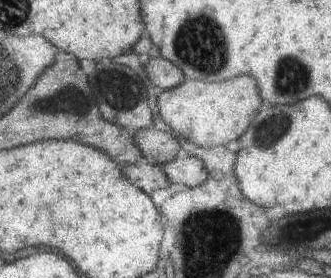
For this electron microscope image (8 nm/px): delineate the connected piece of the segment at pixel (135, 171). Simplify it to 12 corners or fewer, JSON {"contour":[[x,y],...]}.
{"contour":[[123,165],[126,177],[149,195],[170,189],[161,166]]}

